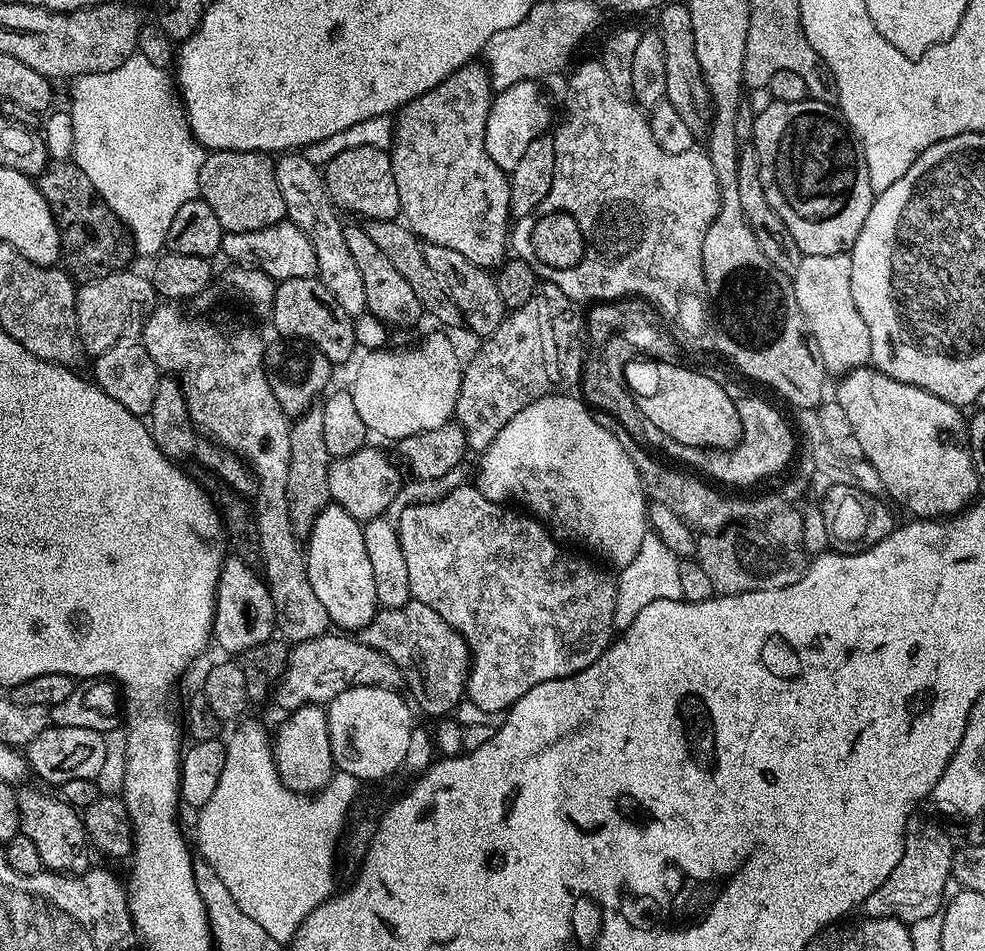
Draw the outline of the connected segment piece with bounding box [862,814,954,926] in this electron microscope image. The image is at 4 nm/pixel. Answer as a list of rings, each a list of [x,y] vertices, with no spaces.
[[[920,814],[908,822],[902,858],[894,866],[894,874],[864,900],[862,912],[865,917],[894,918],[911,926],[922,918],[930,918],[941,911],[945,903],[944,891],[950,885],[954,841],[945,834],[943,827],[932,820],[923,820]]]

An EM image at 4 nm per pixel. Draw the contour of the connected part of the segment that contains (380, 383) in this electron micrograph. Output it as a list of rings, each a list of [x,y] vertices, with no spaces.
[[[440,332],[426,337],[421,344],[416,344],[413,348],[396,348],[393,352],[369,351],[365,360],[357,366],[350,391],[354,398],[354,407],[358,414],[362,414],[362,422],[366,422],[369,433],[376,435],[377,432],[389,442],[395,442],[422,430],[434,430],[434,426],[442,426],[453,419],[456,399],[460,393],[462,360],[456,357],[451,338],[443,336],[448,334]]]

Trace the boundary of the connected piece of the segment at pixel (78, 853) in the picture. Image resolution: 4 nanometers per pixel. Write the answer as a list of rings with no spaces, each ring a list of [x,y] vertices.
[[[24,786],[18,792],[18,810],[20,811],[20,830],[31,842],[34,842],[43,867],[49,872],[79,874],[90,867],[88,852],[90,841],[84,831],[84,821],[77,809],[71,808],[59,795],[47,796],[45,789]]]

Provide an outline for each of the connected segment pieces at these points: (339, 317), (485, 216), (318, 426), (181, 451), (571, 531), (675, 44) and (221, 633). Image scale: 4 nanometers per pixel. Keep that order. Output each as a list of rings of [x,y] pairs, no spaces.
[[[315,275],[277,283],[270,323],[276,327],[276,332],[280,335],[277,337],[301,336],[302,339],[309,340],[312,343],[309,345],[319,350],[333,366],[346,363],[351,358],[352,351],[357,351],[358,348],[353,317],[348,316],[342,306],[338,306],[330,290],[326,290],[326,286]]]
[[[480,62],[465,64],[463,68],[438,82],[434,90],[414,98],[395,113],[390,149],[403,223],[424,244],[446,246],[446,250],[454,250],[474,266],[487,270],[503,264],[510,248],[512,193],[509,177],[488,157],[484,145],[486,118],[493,95],[494,89],[488,78],[487,67]]]
[[[313,406],[291,421],[290,470],[286,474],[286,498],[290,506],[290,518],[296,537],[307,537],[312,523],[321,508],[328,507],[328,466],[330,457],[326,450],[326,430],[322,427],[323,407]]]
[[[162,378],[154,390],[154,406],[150,413],[150,431],[154,442],[162,450],[162,454],[173,462],[181,465],[196,463],[204,472],[212,476],[220,476],[220,480],[231,491],[241,494],[252,494],[256,490],[256,481],[247,471],[240,472],[239,463],[231,464],[228,460],[216,460],[217,449],[211,443],[203,444],[196,440],[198,432],[195,427],[189,426],[188,408],[184,404],[184,390],[180,387],[180,381],[176,378]]]
[[[553,394],[551,396],[543,396],[534,401],[530,406],[526,406],[522,410],[518,410],[518,414],[514,414],[514,418],[510,418],[510,422],[506,422],[506,426],[502,426],[502,430],[498,430],[498,438],[494,438],[494,442],[490,442],[490,446],[484,449],[480,460],[480,473],[474,480],[474,486],[486,498],[497,502],[512,502],[508,500],[524,500],[523,507],[535,519],[539,520],[557,541],[564,542],[564,539],[577,540],[578,543],[588,543],[594,551],[600,556],[605,556],[613,569],[619,570],[625,568],[630,562],[634,562],[634,554],[638,554],[638,549],[642,546],[642,538],[649,535],[648,518],[646,515],[646,497],[644,488],[640,484],[638,478],[638,470],[634,470],[634,462],[630,462],[630,458],[626,454],[626,450],[620,444],[620,436],[612,433],[610,429],[603,428],[598,421],[595,420],[593,413],[590,411],[589,405],[583,399],[568,396],[572,394]]]
[[[665,3],[659,9],[660,25],[658,31],[664,43],[666,56],[666,103],[678,110],[678,115],[685,120],[686,126],[694,134],[700,134],[710,123],[710,101],[708,87],[700,76],[698,58],[694,54],[694,30],[690,26],[690,14],[687,3]]]
[[[232,554],[220,568],[216,587],[216,605],[212,619],[212,640],[224,654],[243,654],[262,646],[262,642],[273,639],[276,632],[276,611],[270,598],[268,585],[261,573],[251,563]]]

